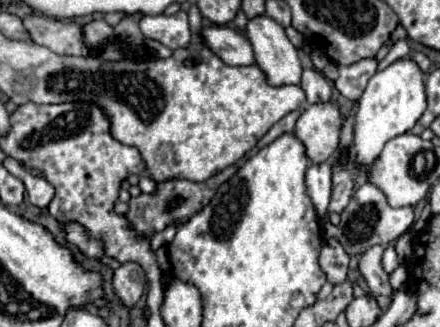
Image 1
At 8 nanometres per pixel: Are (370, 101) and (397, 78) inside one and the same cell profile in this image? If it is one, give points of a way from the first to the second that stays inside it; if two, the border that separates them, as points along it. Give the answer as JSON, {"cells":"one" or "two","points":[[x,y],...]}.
{"cells":"one","points":[[383,91]]}

